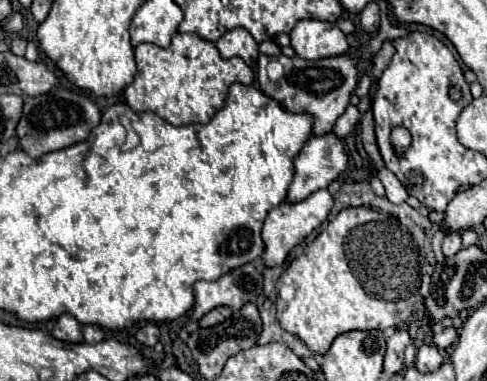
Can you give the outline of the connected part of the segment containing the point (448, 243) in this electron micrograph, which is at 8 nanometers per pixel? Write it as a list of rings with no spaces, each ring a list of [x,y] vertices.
[[[457,231],[447,233],[445,239],[443,239],[443,255],[445,255],[445,257],[451,257],[451,255],[455,255],[459,249],[461,249],[461,235],[459,235]]]

